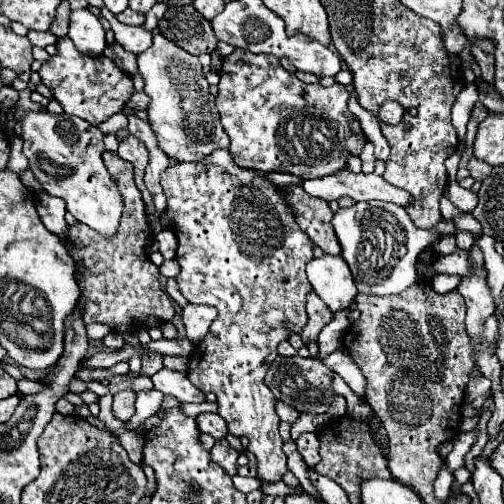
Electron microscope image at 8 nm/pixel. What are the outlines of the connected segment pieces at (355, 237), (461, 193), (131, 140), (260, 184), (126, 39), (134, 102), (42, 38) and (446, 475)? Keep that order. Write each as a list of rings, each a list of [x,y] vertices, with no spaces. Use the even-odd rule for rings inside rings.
[[[357,202],[351,208],[341,208],[331,220],[335,234],[341,244],[341,256],[351,268],[355,286],[359,294],[401,294],[409,286],[417,284],[417,256],[441,234],[455,234],[455,226],[449,226],[449,220],[441,220],[437,230],[421,230],[413,226],[405,208],[391,202]]]
[[[449,182],[445,196],[455,204],[461,206],[465,212],[471,212],[473,206],[477,206],[477,196],[471,190],[465,190],[459,186],[459,182]]]
[[[127,136],[127,138],[121,140],[117,154],[119,154],[123,160],[127,160],[127,162],[133,164],[133,168],[135,168],[135,184],[137,184],[137,188],[139,188],[141,194],[143,194],[143,202],[147,204],[147,210],[153,212],[151,194],[149,194],[149,190],[147,190],[145,184],[143,184],[143,172],[145,172],[145,166],[147,166],[147,162],[149,162],[149,152],[147,152],[145,144],[143,144],[139,138],[135,138],[135,136]]]
[[[215,150],[199,162],[169,166],[161,174],[161,186],[167,196],[167,212],[173,216],[171,228],[179,240],[177,262],[181,264],[181,272],[175,278],[179,290],[193,304],[209,304],[219,312],[209,334],[191,352],[187,376],[201,392],[213,392],[217,396],[217,412],[225,418],[229,432],[249,438],[247,450],[257,458],[257,478],[261,482],[277,482],[287,472],[287,458],[281,450],[281,420],[275,412],[277,400],[265,386],[265,374],[277,358],[279,342],[287,340],[291,332],[299,334],[307,322],[305,296],[311,292],[311,284],[305,276],[305,264],[313,258],[313,242],[297,226],[277,188],[255,170],[239,168],[227,150]]]
[[[106,7],[101,8],[101,13],[109,22],[111,26],[117,26],[117,44],[121,44],[127,52],[133,54],[141,54],[151,46],[151,32],[147,32],[143,26],[125,26],[121,24]]]
[[[135,92],[135,94],[129,98],[127,106],[133,108],[133,110],[147,110],[147,106],[149,106],[149,96],[147,96],[145,92]]]
[[[33,30],[33,32],[27,34],[27,38],[29,38],[29,42],[31,42],[33,46],[39,46],[39,48],[45,48],[45,46],[57,42],[57,38],[53,38],[51,32],[35,32],[35,30]]]
[[[443,466],[441,474],[437,476],[437,480],[434,482],[435,498],[437,498],[439,502],[445,502],[445,500],[449,498],[449,492],[451,492],[451,488],[453,488],[453,482],[455,482],[453,474]]]

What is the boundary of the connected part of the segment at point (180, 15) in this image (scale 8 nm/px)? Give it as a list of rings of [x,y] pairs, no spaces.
[[[191,4],[169,6],[159,20],[159,30],[189,54],[211,54],[217,44],[209,20],[205,20]]]

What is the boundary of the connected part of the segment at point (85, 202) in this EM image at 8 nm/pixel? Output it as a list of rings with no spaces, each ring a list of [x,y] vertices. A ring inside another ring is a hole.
[[[25,110],[19,122],[23,154],[27,156],[29,168],[41,182],[43,190],[51,196],[63,198],[67,204],[67,212],[73,214],[79,222],[95,228],[105,236],[115,234],[117,222],[123,212],[123,202],[101,158],[105,152],[103,132],[77,116],[53,114],[47,110]]]

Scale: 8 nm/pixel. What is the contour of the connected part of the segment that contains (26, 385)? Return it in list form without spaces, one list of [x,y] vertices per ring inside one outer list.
[[[23,378],[22,380],[17,381],[17,387],[19,393],[27,395],[27,394],[35,394],[41,392],[41,390],[43,390],[43,388],[45,387],[45,385],[38,381],[35,382]]]

